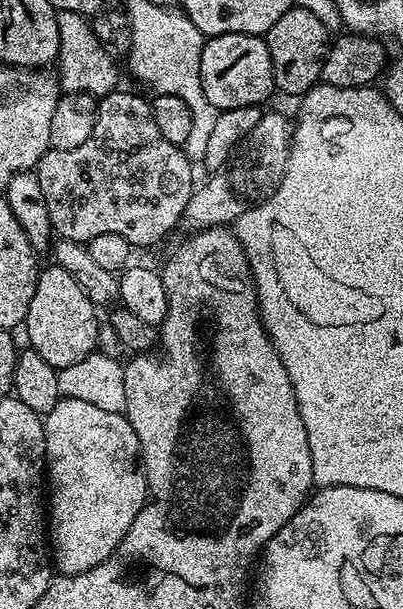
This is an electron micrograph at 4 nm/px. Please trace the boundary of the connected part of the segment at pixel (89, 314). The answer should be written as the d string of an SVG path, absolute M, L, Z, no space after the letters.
M50 265L36 276L34 297L30 297L30 309L26 313L22 324L23 330L28 330L27 346L42 357L42 361L50 361L50 365L57 369L66 365L78 365L86 356L97 350L96 338L98 337L101 320L96 319L97 304L92 303L90 297L83 291L78 281L66 269L57 265Z

